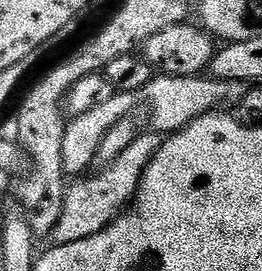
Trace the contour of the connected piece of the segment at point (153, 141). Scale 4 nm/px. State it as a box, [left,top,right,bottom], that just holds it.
[51,134,161,245]

